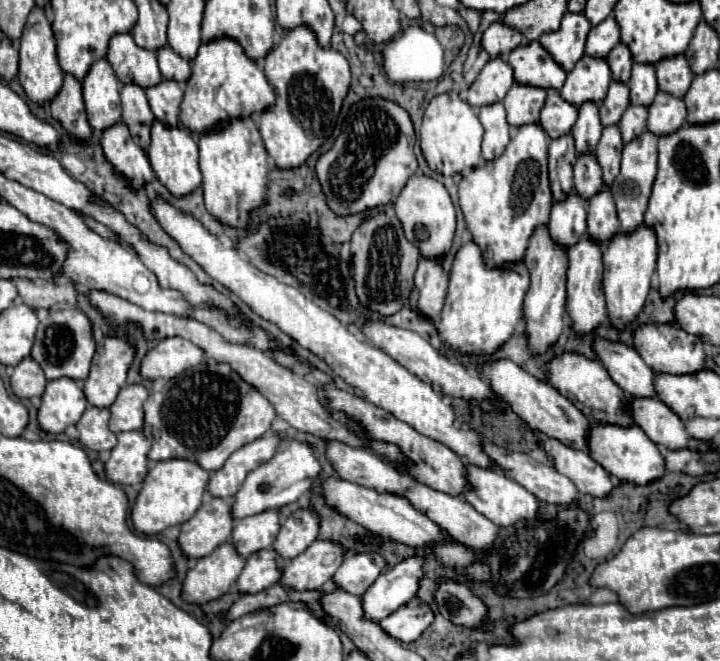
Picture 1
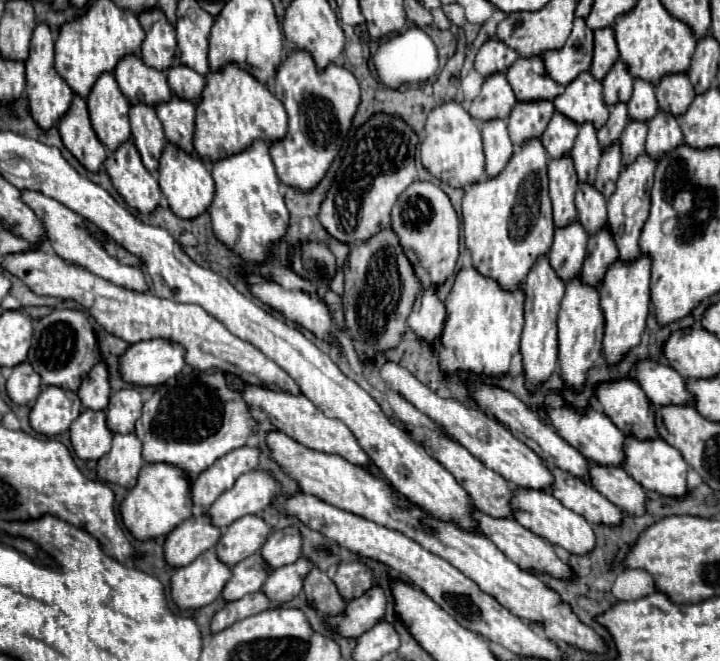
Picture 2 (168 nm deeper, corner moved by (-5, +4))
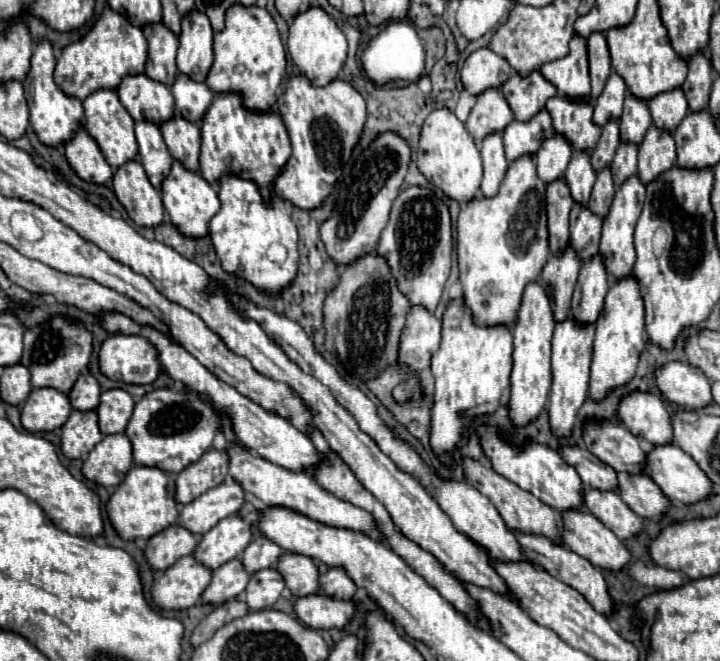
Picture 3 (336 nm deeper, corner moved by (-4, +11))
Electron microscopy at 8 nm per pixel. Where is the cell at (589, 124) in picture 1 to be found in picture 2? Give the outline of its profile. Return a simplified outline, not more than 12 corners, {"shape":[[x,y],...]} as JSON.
{"shape":[[581,124],[571,158],[579,180],[595,182],[601,148],[591,124]]}

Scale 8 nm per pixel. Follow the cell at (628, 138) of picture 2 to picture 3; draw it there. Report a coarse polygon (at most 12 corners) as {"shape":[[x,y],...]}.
{"shape":[[622,141],[612,161],[616,187],[636,173],[638,145]]}

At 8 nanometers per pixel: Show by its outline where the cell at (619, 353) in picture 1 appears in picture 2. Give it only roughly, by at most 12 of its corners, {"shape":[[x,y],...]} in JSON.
{"shape":[[637,364],[635,378],[657,406],[693,404],[669,364]]}

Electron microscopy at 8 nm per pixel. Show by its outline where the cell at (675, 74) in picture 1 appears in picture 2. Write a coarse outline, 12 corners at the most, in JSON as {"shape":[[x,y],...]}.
{"shape":[[685,74],[657,84],[659,108],[673,116],[687,112],[695,92]]}

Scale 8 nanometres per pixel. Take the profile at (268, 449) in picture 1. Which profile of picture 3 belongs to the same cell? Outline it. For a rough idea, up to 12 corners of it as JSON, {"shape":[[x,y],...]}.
{"shape":[[210,449],[176,479],[186,505],[228,475],[228,451]]}

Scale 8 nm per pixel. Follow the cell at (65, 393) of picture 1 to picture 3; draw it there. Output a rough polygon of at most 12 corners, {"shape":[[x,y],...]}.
{"shape":[[52,387],[34,389],[22,407],[30,433],[66,423],[72,405]]}

